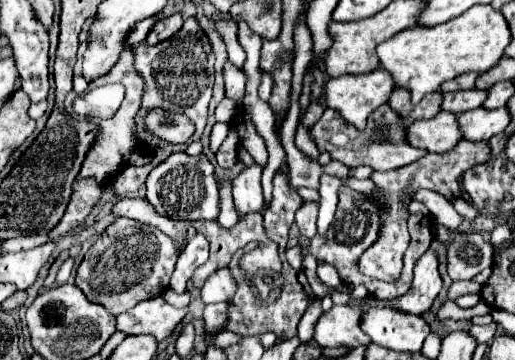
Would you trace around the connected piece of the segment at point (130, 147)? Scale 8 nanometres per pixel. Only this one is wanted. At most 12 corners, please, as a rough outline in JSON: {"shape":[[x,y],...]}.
{"shape":[[126,49],[116,65],[90,83],[122,83],[120,109],[92,119],[100,133],[78,179],[106,183],[140,147],[136,115],[144,79]]}

